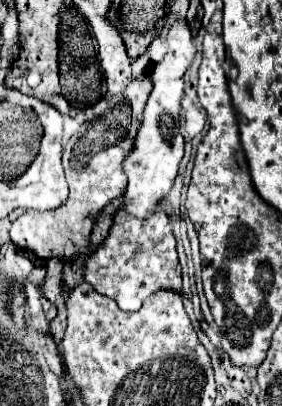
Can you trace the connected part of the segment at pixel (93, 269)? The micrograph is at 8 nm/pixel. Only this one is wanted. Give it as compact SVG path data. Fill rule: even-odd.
M159 208L149 220L137 220L137 218L129 218L129 216L121 216L119 212L113 218L113 226L109 232L109 238L103 242L103 246L99 246L89 260L85 262L85 274L83 278L103 296L109 296L117 302L117 306L121 310L139 310L143 300L157 292L157 290L181 290L181 266L177 260L177 252L175 252L175 236L171 230L171 220L165 214L163 208Z

